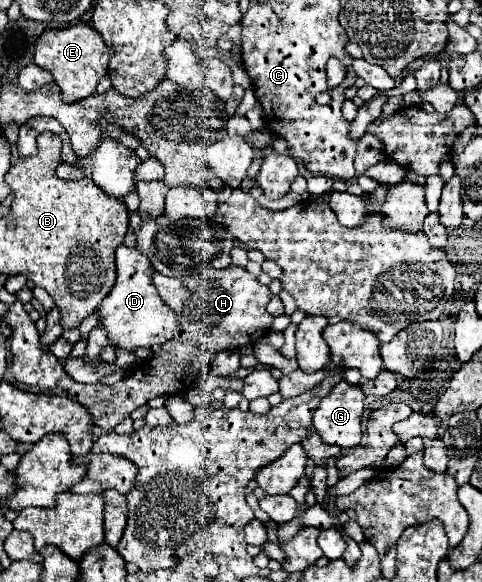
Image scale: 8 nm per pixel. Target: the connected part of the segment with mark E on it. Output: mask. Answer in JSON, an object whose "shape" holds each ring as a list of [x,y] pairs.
{"shape":[[[73,24],[67,28],[49,28],[35,42],[35,64],[49,70],[55,78],[55,84],[61,88],[61,100],[73,104],[91,96],[97,88],[97,82],[107,74],[107,62],[111,58],[111,46],[101,40],[89,24]]]}

